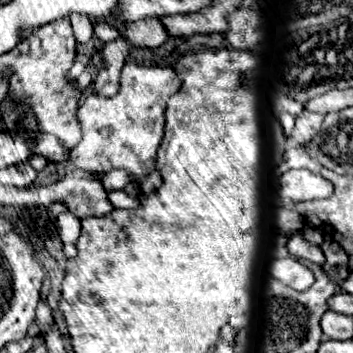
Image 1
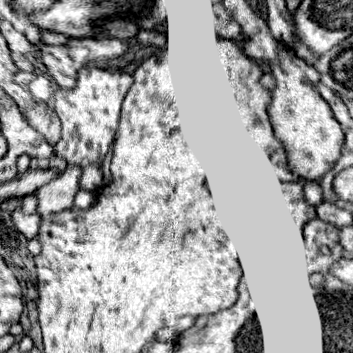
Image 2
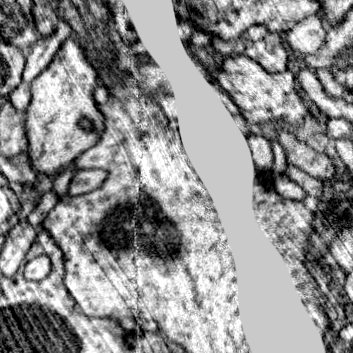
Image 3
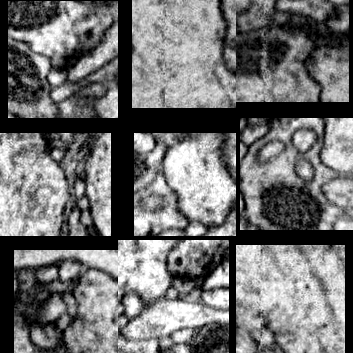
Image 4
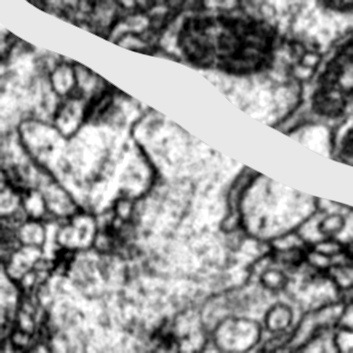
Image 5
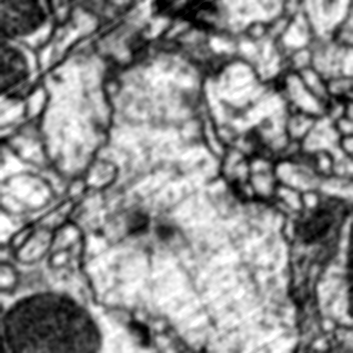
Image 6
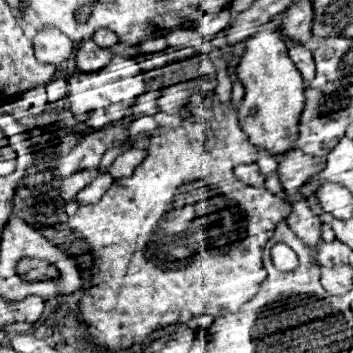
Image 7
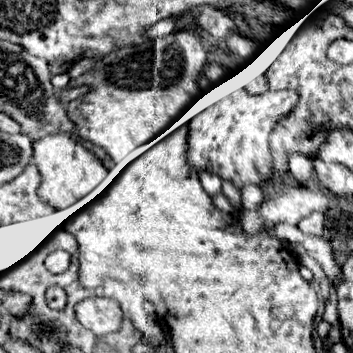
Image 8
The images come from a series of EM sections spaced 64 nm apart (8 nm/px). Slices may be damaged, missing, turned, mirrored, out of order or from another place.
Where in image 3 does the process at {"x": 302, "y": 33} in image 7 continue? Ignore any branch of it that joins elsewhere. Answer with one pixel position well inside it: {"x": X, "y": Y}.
{"x": 47, "y": 19}

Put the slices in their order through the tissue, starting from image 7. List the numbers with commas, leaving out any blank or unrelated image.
7, 3, 6, 2, 1, 4, 8, 5

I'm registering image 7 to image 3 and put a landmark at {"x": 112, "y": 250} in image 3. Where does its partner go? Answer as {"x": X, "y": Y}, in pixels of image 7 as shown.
{"x": 221, "y": 243}

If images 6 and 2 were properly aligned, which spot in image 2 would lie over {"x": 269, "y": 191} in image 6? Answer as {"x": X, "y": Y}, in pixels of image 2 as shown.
{"x": 62, "y": 196}

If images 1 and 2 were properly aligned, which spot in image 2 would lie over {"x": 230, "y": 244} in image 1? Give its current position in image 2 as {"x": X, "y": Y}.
{"x": 163, "y": 244}

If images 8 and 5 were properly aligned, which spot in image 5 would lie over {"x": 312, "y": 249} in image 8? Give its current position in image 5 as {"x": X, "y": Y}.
{"x": 38, "y": 250}

